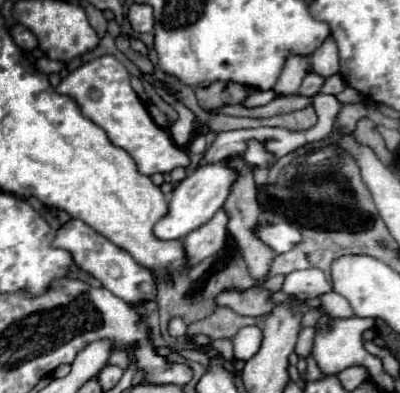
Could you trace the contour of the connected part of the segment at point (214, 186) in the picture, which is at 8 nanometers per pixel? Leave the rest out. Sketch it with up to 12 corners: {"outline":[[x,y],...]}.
{"outline":[[227,160],[191,172],[155,224],[159,240],[181,240],[209,222],[237,172]]}

